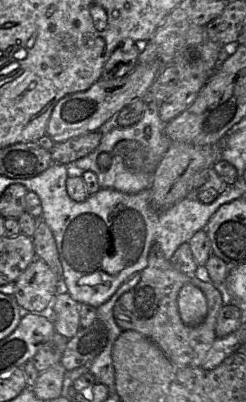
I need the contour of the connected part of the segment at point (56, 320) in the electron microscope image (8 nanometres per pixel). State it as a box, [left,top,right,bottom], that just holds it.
[52,291,80,339]

